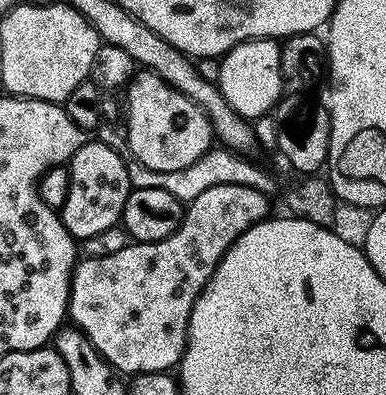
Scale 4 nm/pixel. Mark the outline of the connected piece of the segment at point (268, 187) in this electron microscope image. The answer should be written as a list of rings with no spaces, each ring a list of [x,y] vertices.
[[[103,122],[97,129],[97,138],[98,141],[119,152],[121,158],[126,162],[128,161],[126,166],[128,168],[129,185],[132,189],[163,188],[164,191],[171,192],[173,196],[185,204],[192,202],[200,193],[207,192],[208,188],[213,188],[217,184],[243,184],[244,187],[255,188],[256,191],[270,196],[276,195],[275,192],[279,188],[279,184],[273,175],[243,159],[246,157],[221,146],[211,148],[194,164],[188,165],[187,168],[176,169],[175,172],[155,172],[154,169],[147,168],[137,159],[132,159],[129,144],[124,133],[118,127],[116,129],[108,122]]]

